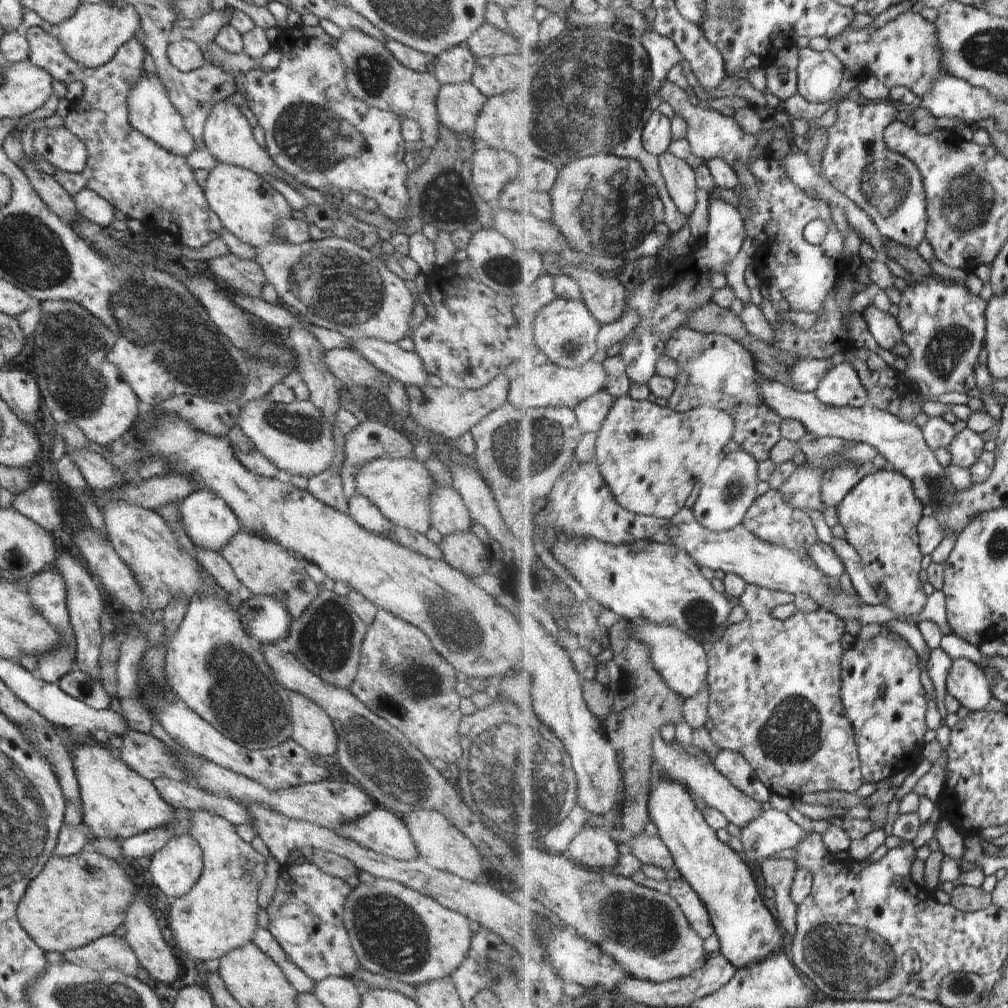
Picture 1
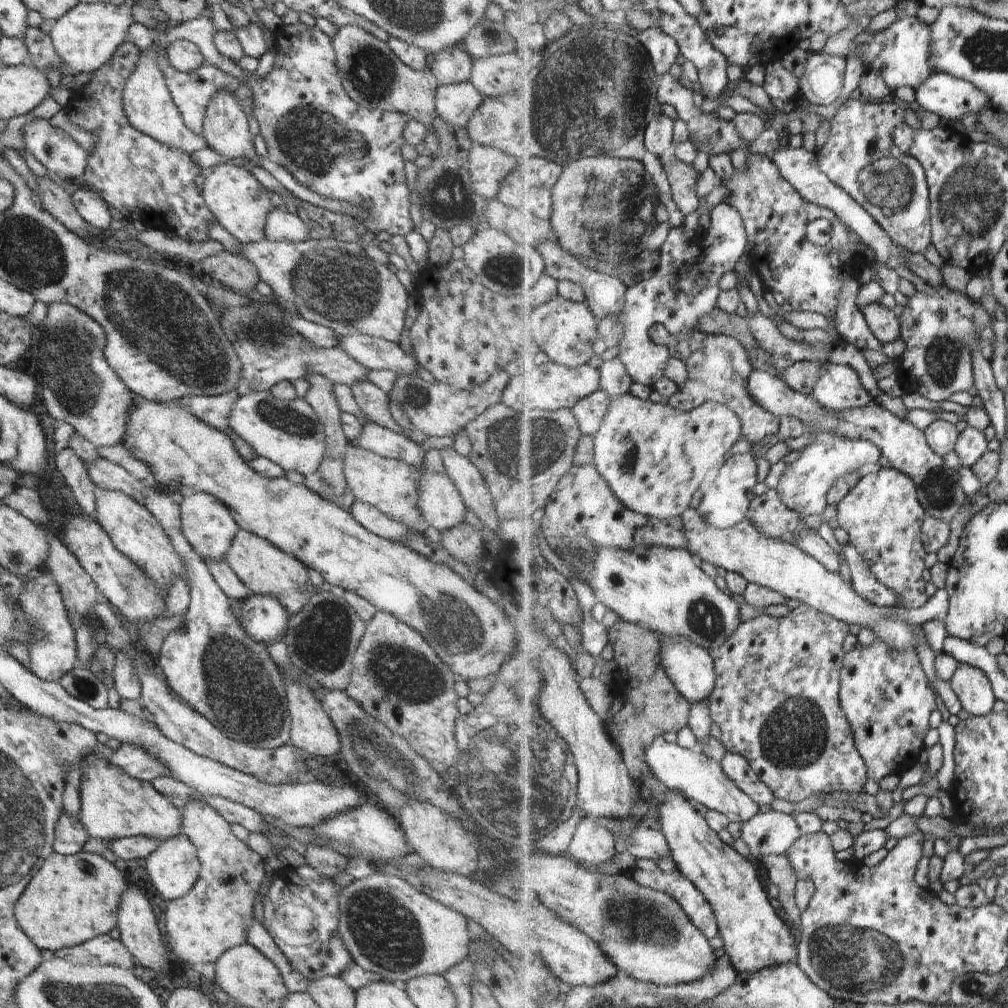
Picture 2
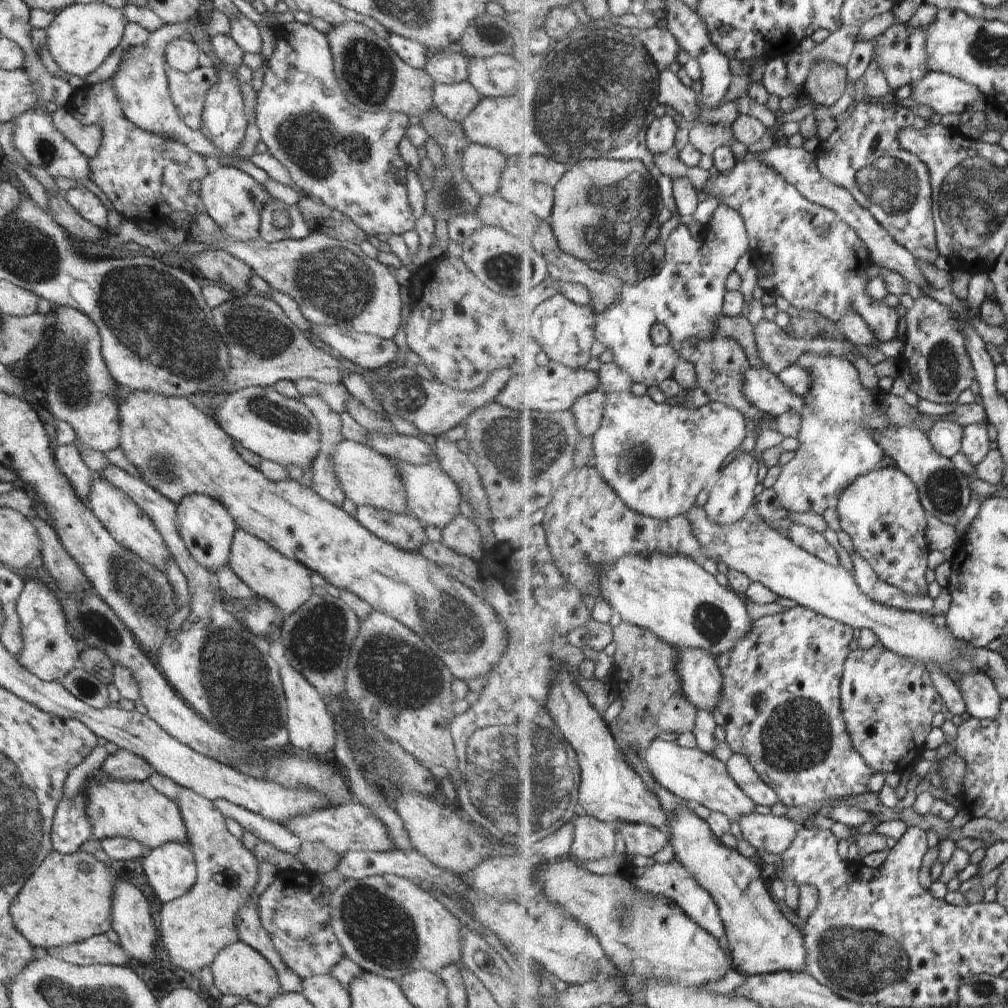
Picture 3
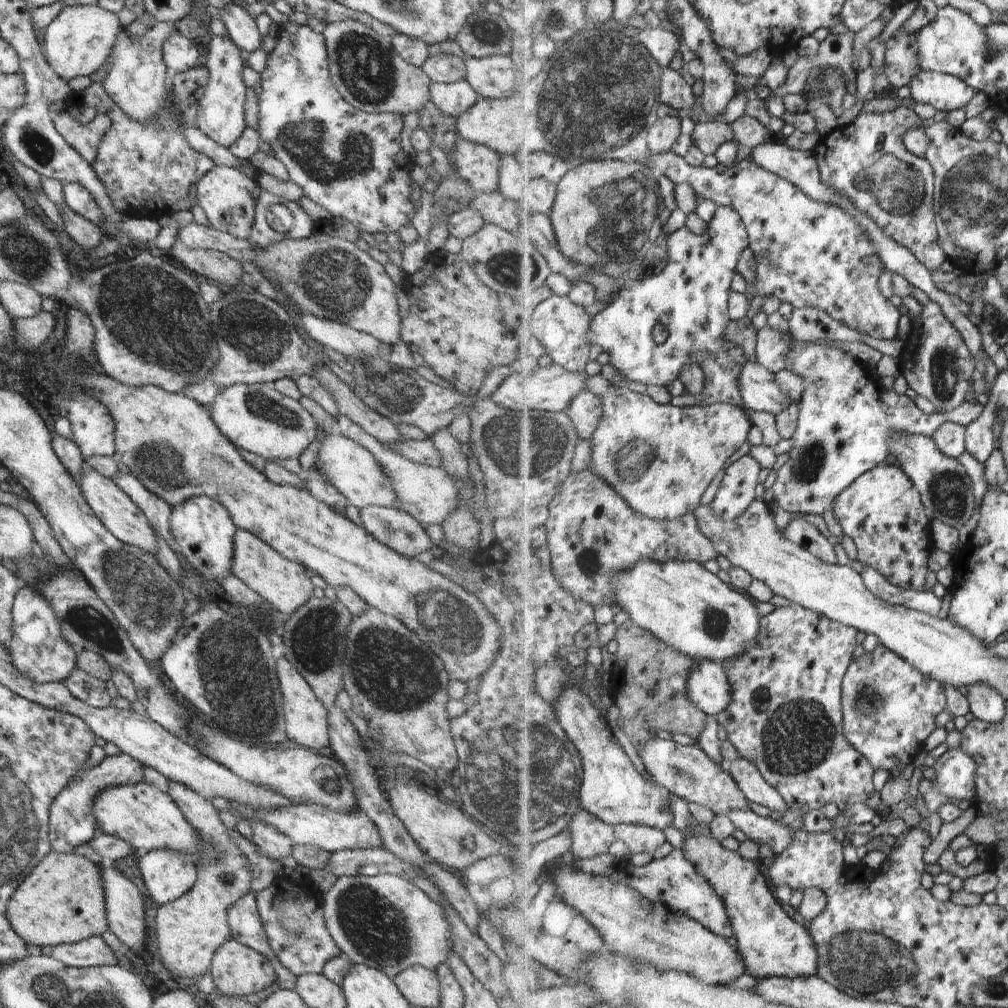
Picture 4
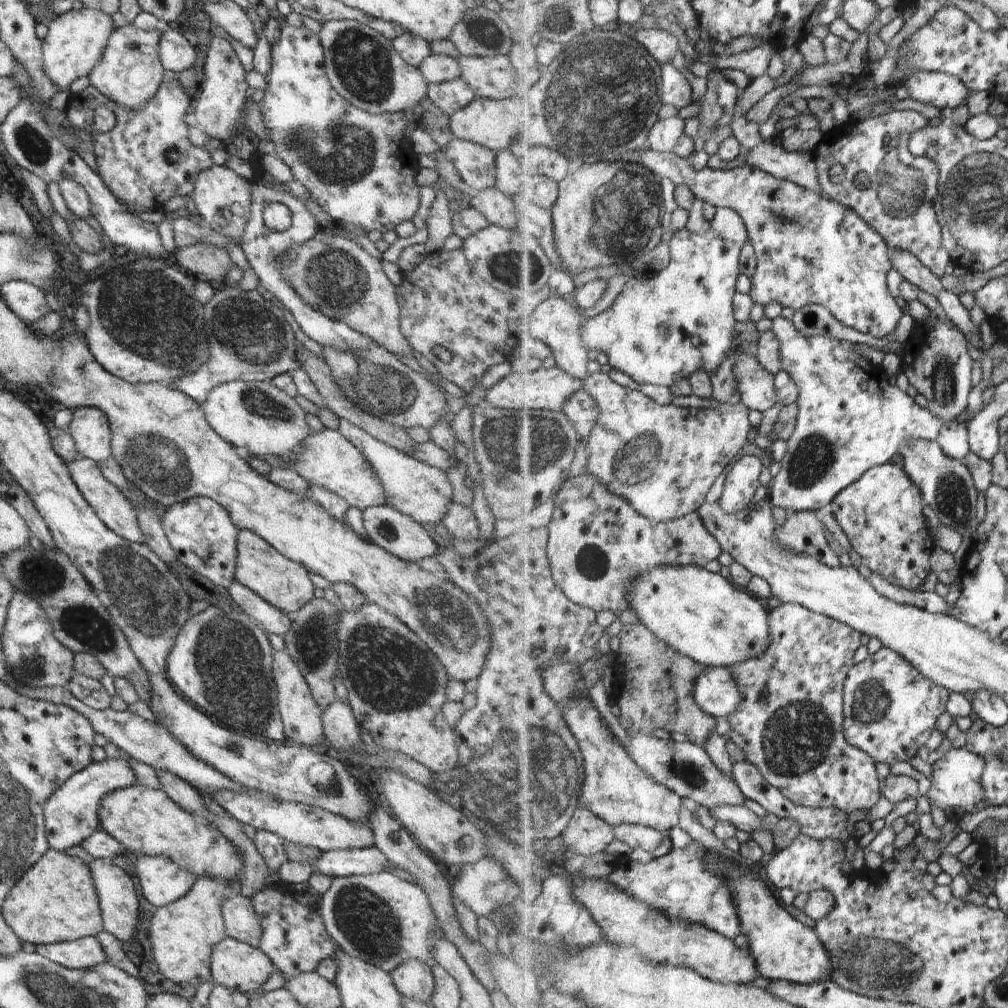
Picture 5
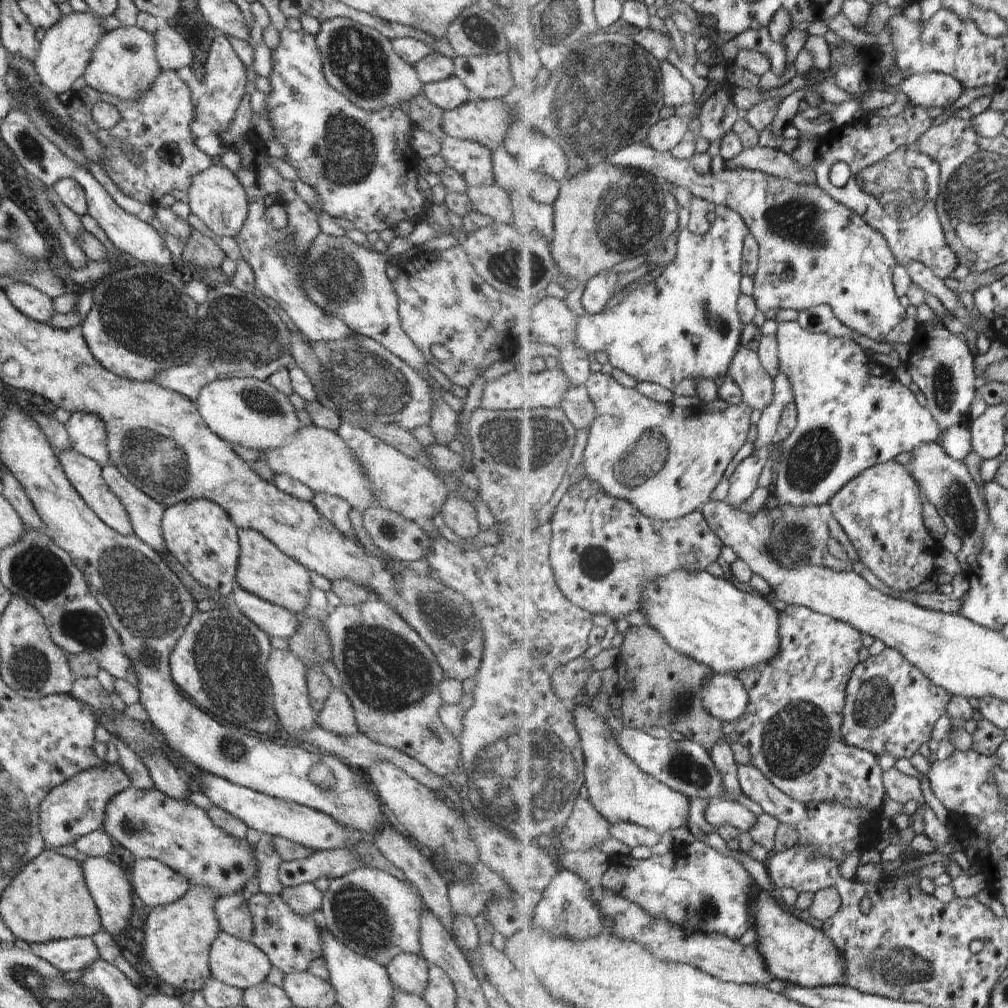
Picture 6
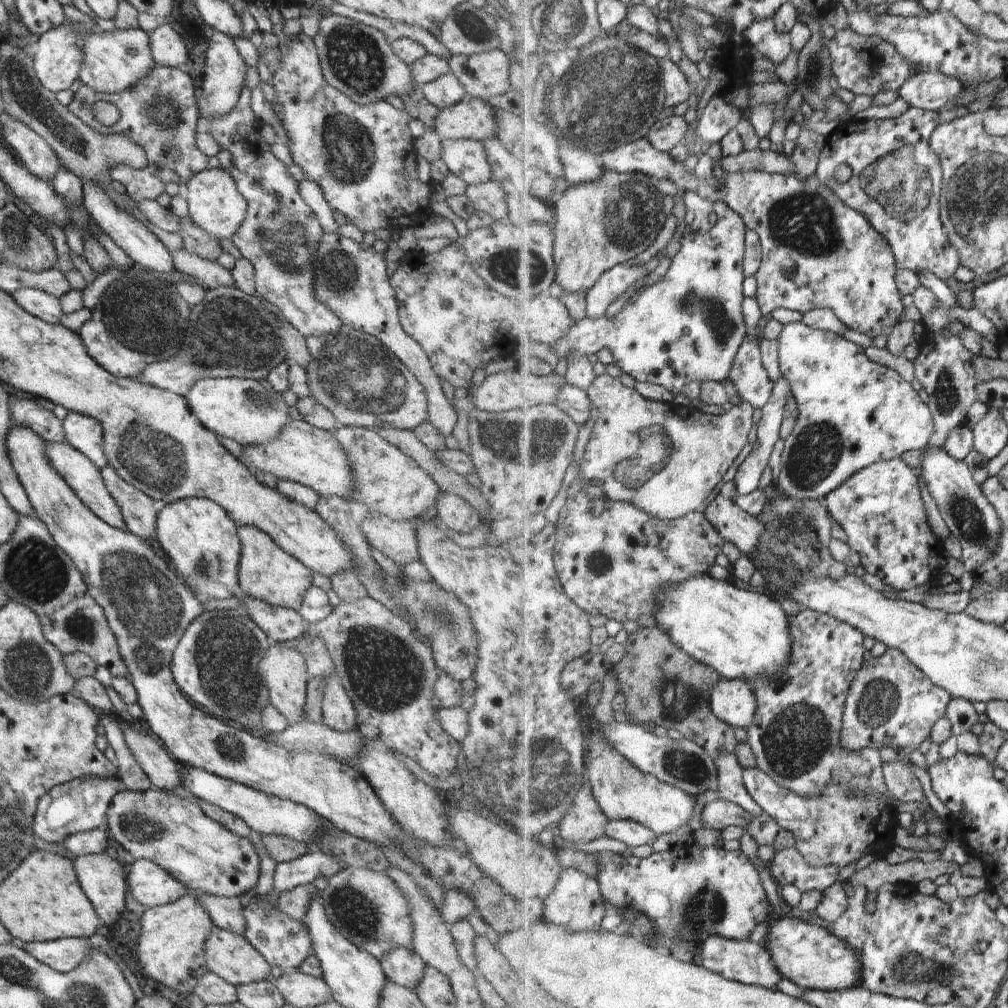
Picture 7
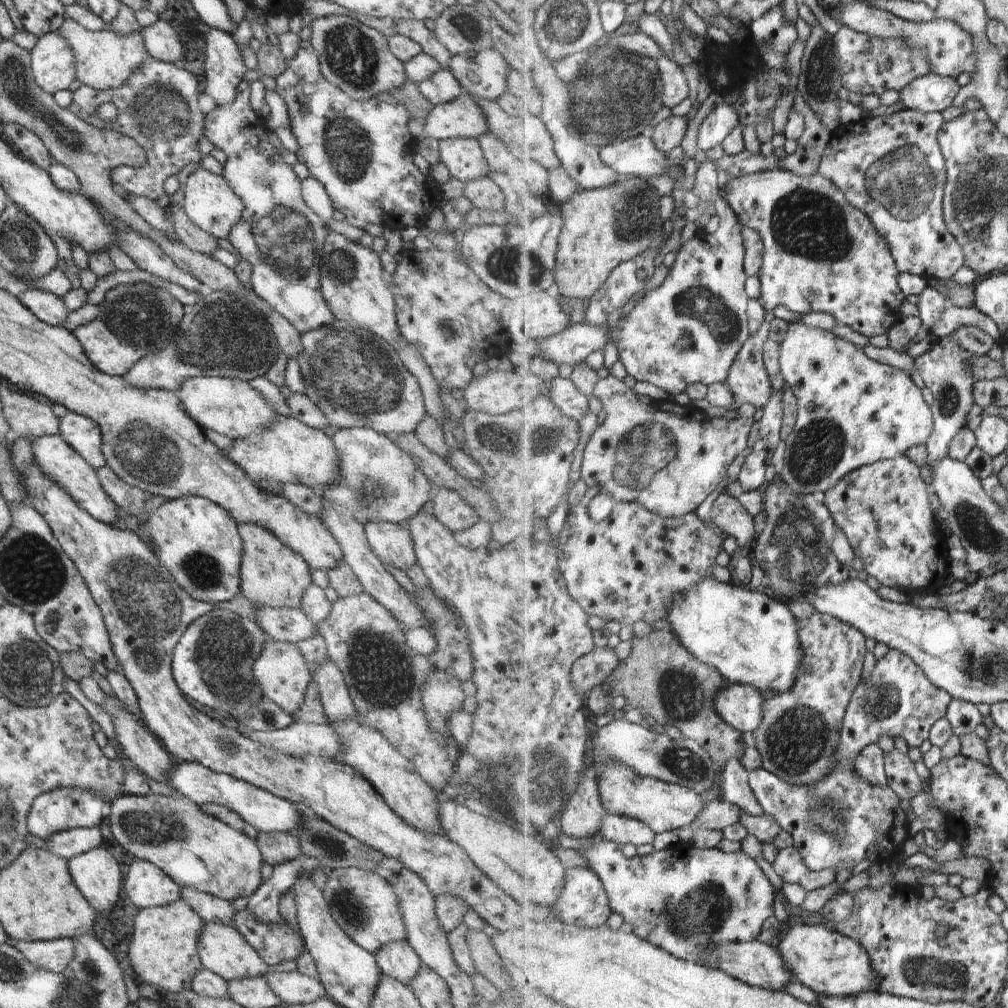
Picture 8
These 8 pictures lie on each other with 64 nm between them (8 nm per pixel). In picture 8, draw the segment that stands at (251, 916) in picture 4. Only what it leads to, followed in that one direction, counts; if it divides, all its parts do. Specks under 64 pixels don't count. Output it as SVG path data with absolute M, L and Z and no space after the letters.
M191 887L180 888L180 900L184 900L205 922L218 922L234 927L234 914L237 911L232 901L197 892Z

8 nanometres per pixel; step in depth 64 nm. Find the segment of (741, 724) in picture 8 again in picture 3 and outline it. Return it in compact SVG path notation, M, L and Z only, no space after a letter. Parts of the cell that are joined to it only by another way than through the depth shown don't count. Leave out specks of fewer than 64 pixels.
M680 647L677 668L685 695L699 709L713 712L720 704L725 683L716 656L707 650Z

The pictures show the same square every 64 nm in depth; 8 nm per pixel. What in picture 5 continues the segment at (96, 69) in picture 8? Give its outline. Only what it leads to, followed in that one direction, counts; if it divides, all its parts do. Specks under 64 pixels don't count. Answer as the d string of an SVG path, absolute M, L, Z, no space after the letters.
M131 24L116 28L110 35L98 66L95 66L88 75L90 85L95 86L104 96L111 98L128 111L135 113L141 111L158 92L164 80L162 75L165 68L159 59L161 34L160 29L143 31Z

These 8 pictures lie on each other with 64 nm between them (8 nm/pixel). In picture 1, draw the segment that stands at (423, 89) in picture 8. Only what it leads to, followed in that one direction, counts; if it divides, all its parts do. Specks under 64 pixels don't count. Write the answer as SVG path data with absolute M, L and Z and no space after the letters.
M472 81L441 85L437 94L439 122L454 134L474 140L474 125L478 113L489 98Z

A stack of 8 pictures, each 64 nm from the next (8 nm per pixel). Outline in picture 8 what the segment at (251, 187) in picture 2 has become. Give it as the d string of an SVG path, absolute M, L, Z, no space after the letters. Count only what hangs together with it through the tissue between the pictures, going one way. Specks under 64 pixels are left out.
M202 167L188 176L184 186L184 213L200 230L214 236L216 239L227 238L234 224L240 220L244 206L242 200L232 192L224 177L212 174Z

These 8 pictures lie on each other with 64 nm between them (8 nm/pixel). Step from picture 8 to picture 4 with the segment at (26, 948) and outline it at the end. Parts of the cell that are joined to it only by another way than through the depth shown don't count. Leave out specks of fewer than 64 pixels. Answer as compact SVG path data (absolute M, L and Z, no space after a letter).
M91 936L72 944L61 944L55 947L42 947L44 955L59 960L69 967L95 967L118 965L119 958L101 936Z

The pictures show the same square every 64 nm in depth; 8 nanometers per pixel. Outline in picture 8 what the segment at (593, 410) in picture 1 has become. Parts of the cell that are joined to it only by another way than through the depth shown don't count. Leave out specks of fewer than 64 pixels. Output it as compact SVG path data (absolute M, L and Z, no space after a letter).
M556 377L551 381L552 400L569 416L581 421L590 413L590 397L574 381Z

